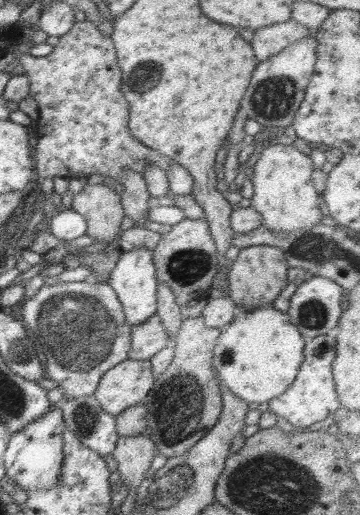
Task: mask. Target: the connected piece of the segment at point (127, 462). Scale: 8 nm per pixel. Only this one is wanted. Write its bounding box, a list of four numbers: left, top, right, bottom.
[112,433,156,489]

